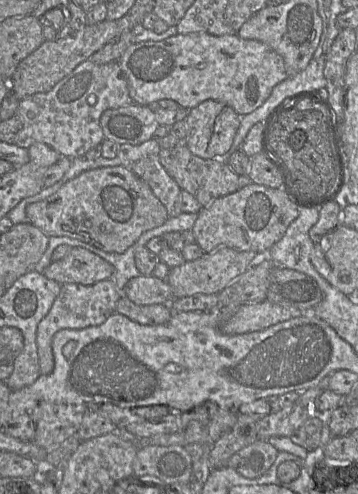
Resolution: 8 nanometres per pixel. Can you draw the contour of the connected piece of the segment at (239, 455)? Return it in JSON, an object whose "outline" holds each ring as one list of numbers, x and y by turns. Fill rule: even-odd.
{"outline":[[257,439,233,454,225,466,236,469,247,478,258,478,271,468,278,453,268,440]]}

